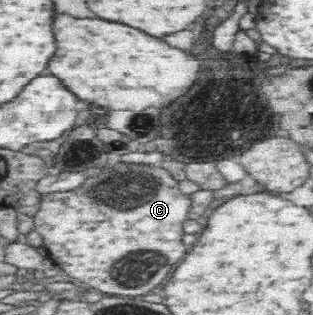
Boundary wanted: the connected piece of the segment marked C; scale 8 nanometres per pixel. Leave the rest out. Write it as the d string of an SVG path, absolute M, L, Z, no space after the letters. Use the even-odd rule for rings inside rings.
M120 163L115 168L92 168L86 173L84 182L78 188L42 197L40 210L34 216L34 230L44 239L43 246L48 251L48 257L61 272L66 273L69 280L106 294L143 297L169 275L181 258L185 258L188 248L184 246L182 237L185 234L184 222L188 220L192 204L191 196L180 192L179 181L172 178L172 174L160 164ZM100 202L120 210L108 212Z

